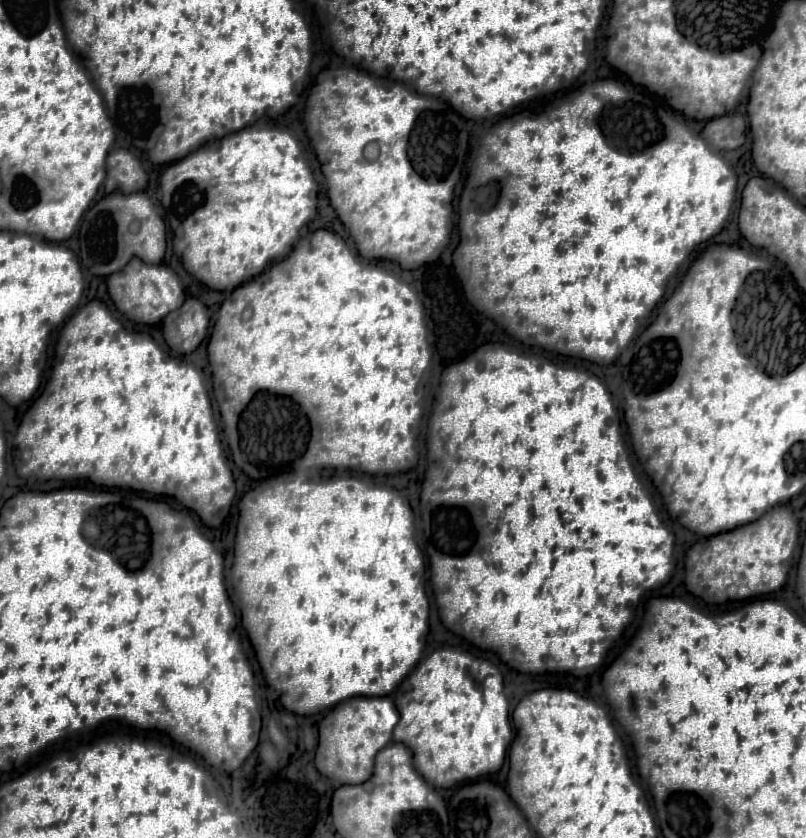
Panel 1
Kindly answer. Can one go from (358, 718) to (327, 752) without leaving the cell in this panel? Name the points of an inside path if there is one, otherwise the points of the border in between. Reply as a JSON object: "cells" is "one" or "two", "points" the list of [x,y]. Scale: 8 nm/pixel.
{"cells":"one","points":[[335,732]]}

